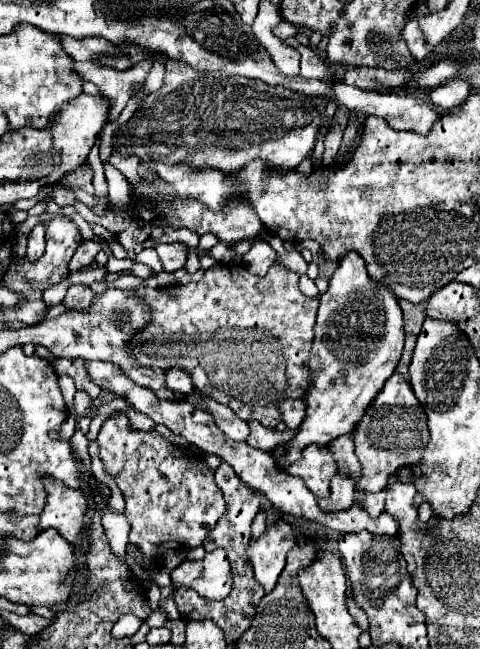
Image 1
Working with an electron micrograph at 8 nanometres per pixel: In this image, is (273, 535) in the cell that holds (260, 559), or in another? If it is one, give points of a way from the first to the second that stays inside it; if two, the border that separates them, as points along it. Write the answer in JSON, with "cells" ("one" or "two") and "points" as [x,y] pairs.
{"cells":"one","points":[[257,558],[262,542]]}

